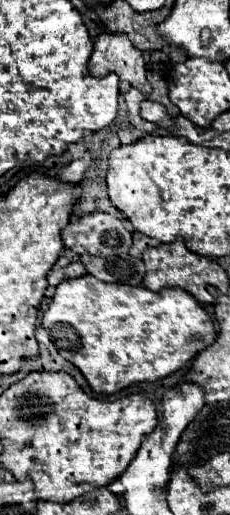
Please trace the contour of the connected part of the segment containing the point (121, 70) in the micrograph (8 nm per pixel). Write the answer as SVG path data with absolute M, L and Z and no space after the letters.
M101 32L93 42L93 52L87 66L93 76L115 72L121 80L139 88L143 94L151 92L151 86L145 78L147 70L143 52L137 50L125 34Z

